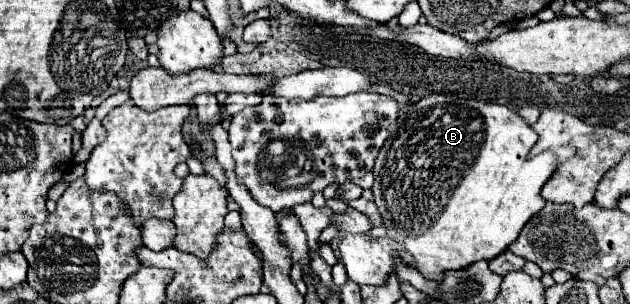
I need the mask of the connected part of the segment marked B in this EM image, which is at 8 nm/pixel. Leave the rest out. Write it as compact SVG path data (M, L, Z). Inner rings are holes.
M428 95L414 105L402 107L374 165L376 179L372 193L382 223L388 227L388 235L371 238L348 233L338 241L340 259L346 265L348 279L358 285L384 283L384 279L394 271L392 251L396 251L404 263L416 267L426 279L440 281L446 269L468 267L480 259L490 261L500 251L508 249L528 219L544 207L546 201L542 199L540 189L558 167L558 157L550 151L530 157L536 137L536 131L532 131L520 113L500 103L460 99L456 95ZM412 231L416 231L414 257L403 247Z

